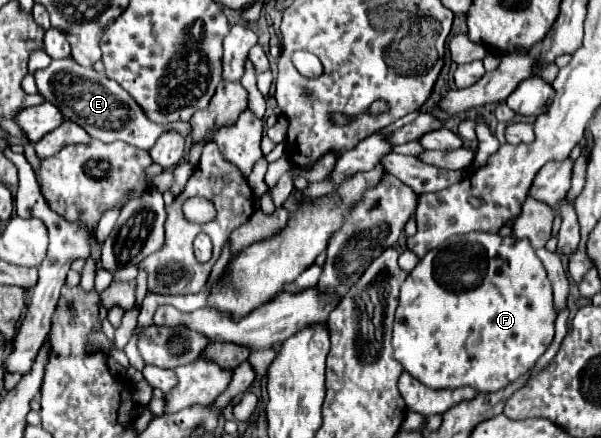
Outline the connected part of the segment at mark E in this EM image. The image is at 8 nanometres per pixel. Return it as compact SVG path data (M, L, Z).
M72 56L66 60L52 60L52 64L46 70L38 70L34 78L36 78L40 94L48 102L52 102L68 120L74 120L96 140L102 140L102 142L122 140L142 150L150 150L154 142L158 140L158 136L162 136L162 132L178 132L184 138L192 134L190 122L156 124L148 120L140 104L132 100L132 96L118 82L104 76L104 72L96 72L94 68L80 66Z

